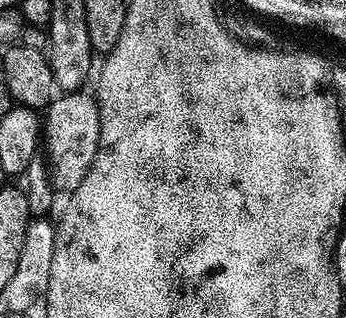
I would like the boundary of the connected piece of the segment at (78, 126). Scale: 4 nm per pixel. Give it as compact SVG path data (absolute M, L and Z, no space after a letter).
M78 89L58 94L47 108L49 117L43 121L43 135L47 147L49 143L53 161L51 182L58 192L71 193L83 185L83 177L87 177L99 149L101 110L97 107L96 98L92 94L84 95L83 92Z

